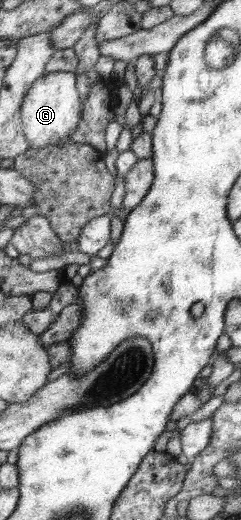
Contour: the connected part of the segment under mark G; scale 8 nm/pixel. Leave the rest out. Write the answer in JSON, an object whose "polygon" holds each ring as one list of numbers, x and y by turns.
{"polygon":[[59,72,45,74,36,80,28,89,21,104,21,118,26,140,34,150,44,146,56,145,78,128,84,116,84,100,81,98,80,89,77,87,76,73]]}

